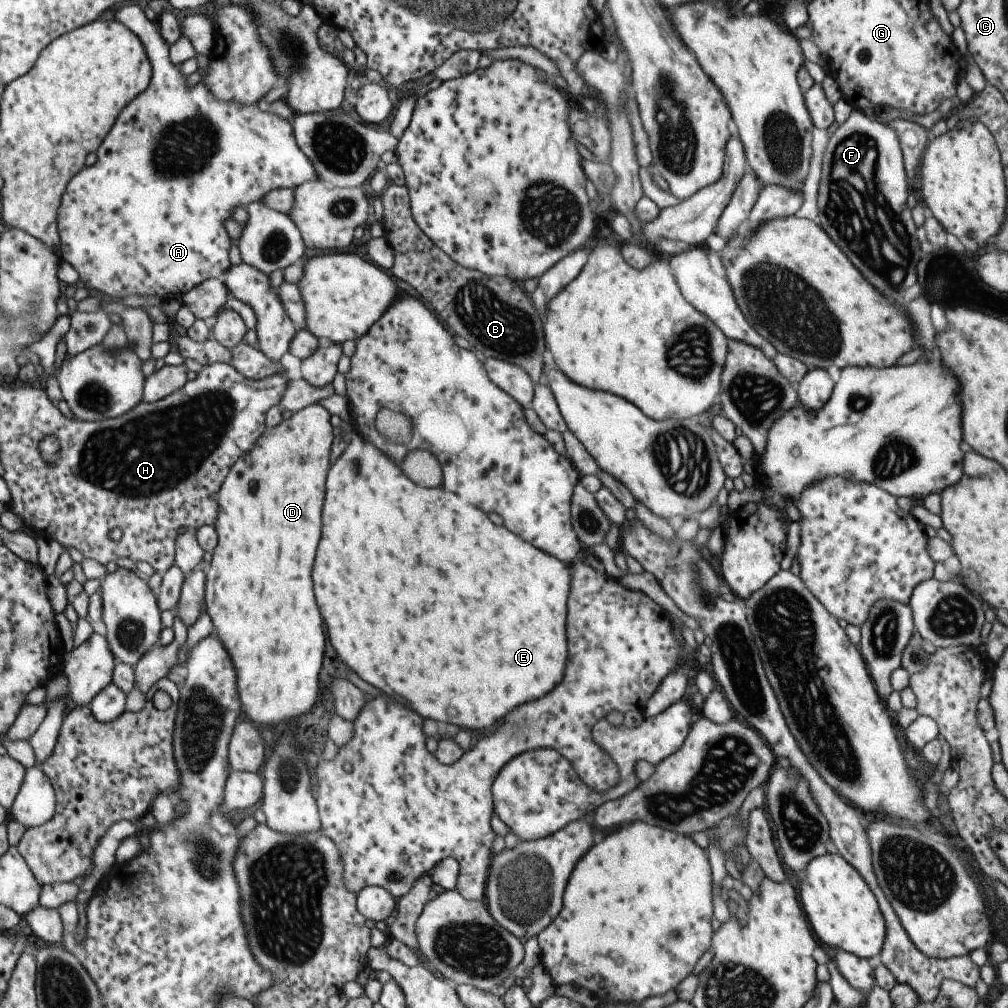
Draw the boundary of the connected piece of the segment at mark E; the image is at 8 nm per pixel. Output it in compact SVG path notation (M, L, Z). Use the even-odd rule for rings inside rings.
M353 431L346 446L339 460L327 472L321 512L323 528L311 568L315 602L325 624L329 644L333 646L339 660L367 684L395 700L405 700L409 708L423 716L423 719L449 722L467 730L489 728L511 708L541 698L551 688L555 688L555 684L561 682L565 662L565 600L569 592L569 566L561 564L558 558L551 558L543 551L535 550L531 543L523 542L505 528L491 524L481 510L463 502L459 496L443 488L415 486L387 456L375 450L369 441L365 442L357 432Z

